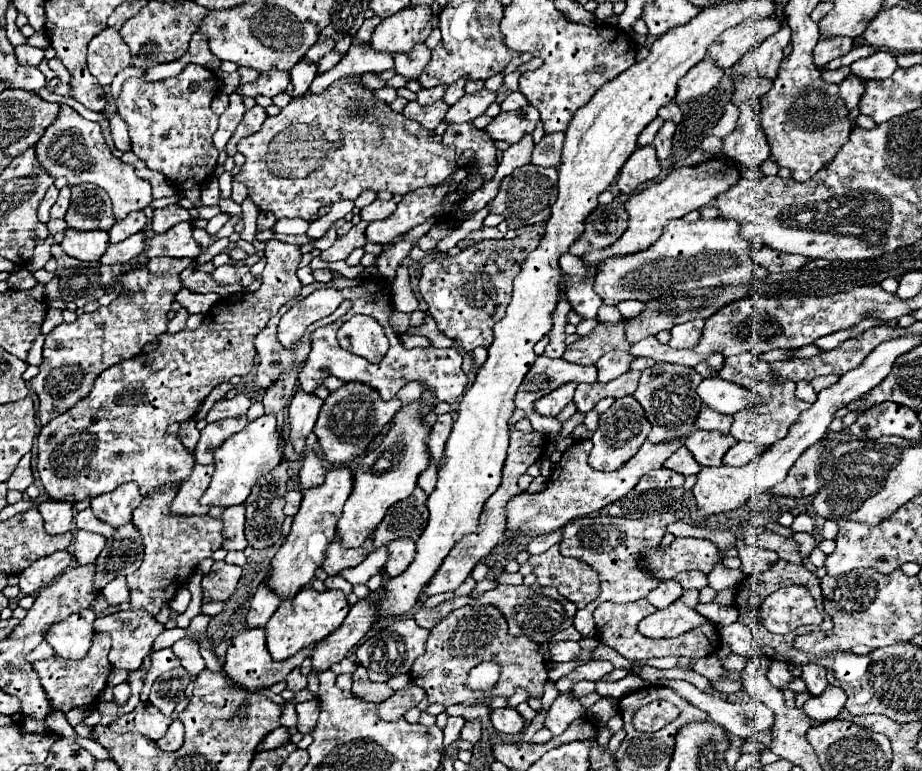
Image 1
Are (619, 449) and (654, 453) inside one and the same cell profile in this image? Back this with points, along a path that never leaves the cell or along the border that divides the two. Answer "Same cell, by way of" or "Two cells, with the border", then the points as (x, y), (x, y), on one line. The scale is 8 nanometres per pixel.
Two cells, with the border (602, 471), (613, 472), (620, 470), (626, 462), (629, 462), (637, 454), (637, 451), (640, 451), (642, 444), (648, 439)

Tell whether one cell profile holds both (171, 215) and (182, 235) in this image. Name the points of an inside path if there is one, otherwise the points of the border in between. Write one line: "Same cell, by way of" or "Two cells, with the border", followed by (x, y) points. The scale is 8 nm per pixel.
Two cells, with the border (156, 234), (163, 234), (164, 232), (171, 230), (174, 226), (176, 226), (176, 224), (180, 224), (180, 222), (190, 221)

